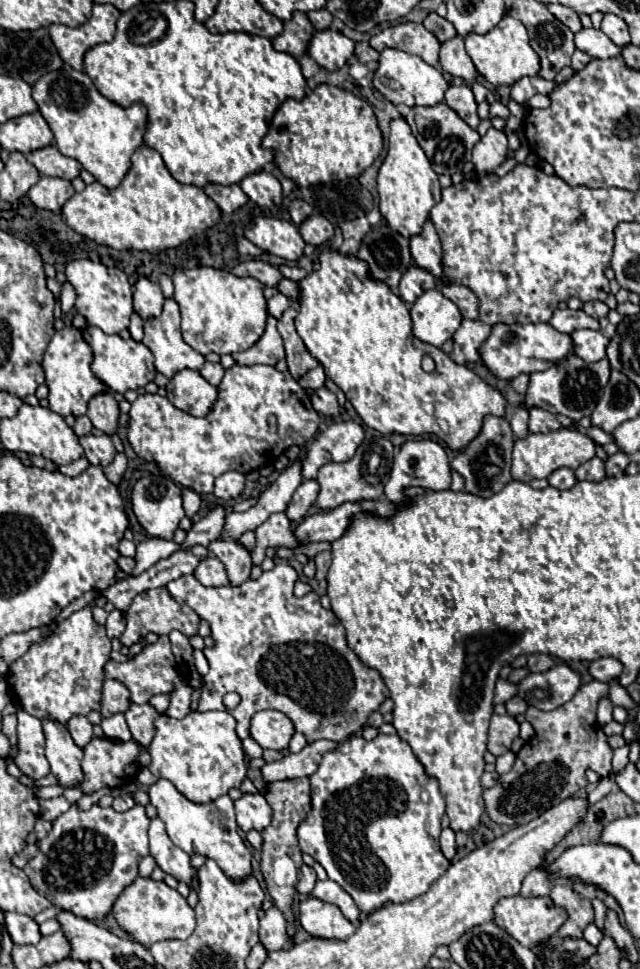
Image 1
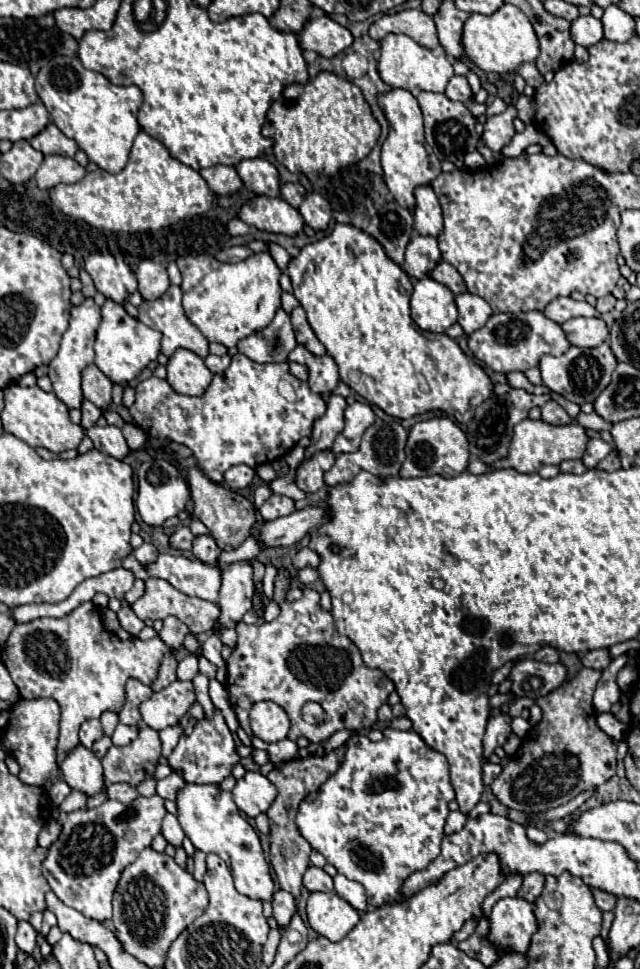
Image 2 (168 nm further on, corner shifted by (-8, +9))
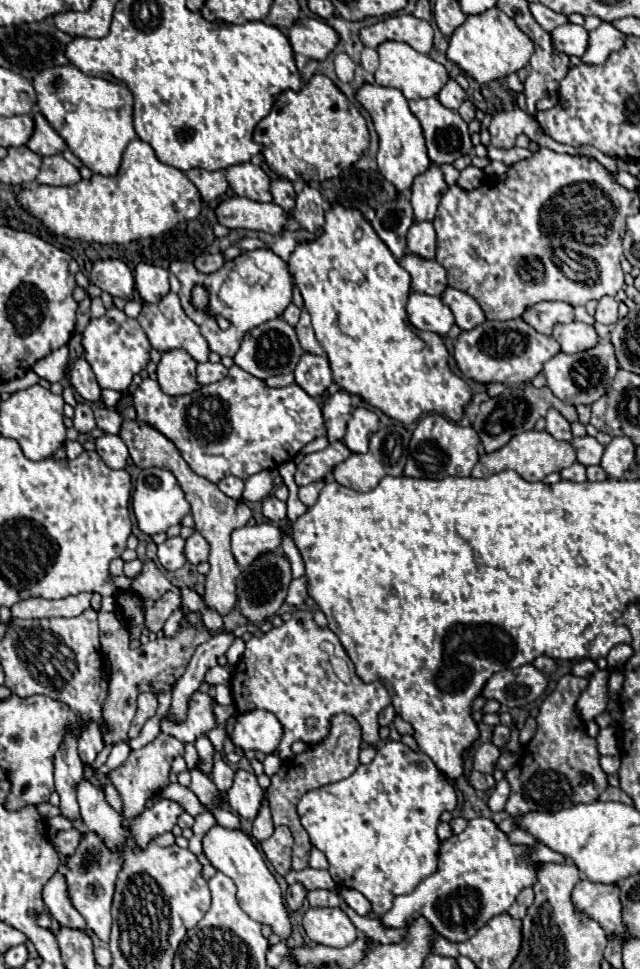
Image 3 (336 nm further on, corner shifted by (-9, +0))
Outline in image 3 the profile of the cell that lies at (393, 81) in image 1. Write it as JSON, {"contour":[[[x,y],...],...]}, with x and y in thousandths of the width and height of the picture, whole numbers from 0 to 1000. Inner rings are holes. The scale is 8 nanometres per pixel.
{"contour":[[[597,43],[591,50],[594,56],[594,68],[588,72],[588,87],[594,89],[613,89],[628,93],[628,97],[638,103],[650,103],[650,101],[672,101],[681,99],[684,93],[700,85],[700,74],[691,66],[678,64],[672,58],[656,56],[650,52],[644,52],[638,45],[628,43]]]}

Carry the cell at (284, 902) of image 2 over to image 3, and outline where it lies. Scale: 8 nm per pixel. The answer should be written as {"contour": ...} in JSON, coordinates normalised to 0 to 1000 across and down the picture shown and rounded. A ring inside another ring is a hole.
{"contour":[[[456,912],[450,914],[450,921],[447,921],[447,931],[450,931],[450,937],[453,939],[466,939],[472,935],[478,927],[478,916],[472,912]]]}

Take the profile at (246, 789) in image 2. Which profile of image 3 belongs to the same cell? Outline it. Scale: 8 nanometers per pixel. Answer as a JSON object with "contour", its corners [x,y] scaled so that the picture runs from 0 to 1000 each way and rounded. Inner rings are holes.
{"contour":[[[372,795],[366,799],[366,809],[363,813],[353,817],[353,826],[356,832],[372,838],[372,842],[397,846],[403,836],[406,836],[406,828],[409,828],[413,815],[406,813],[400,799],[397,797],[384,797],[384,795]]]}

